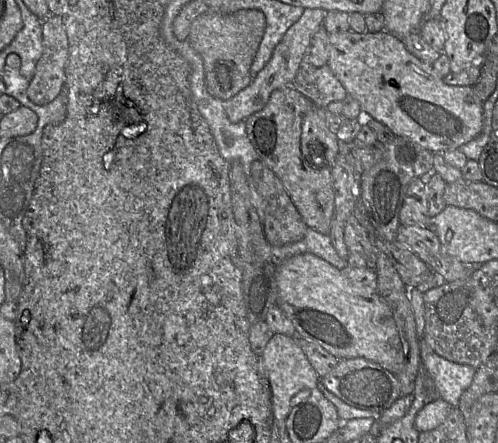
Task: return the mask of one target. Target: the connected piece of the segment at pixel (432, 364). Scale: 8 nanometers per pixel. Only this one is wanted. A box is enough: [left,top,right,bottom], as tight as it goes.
[420,338,475,408]

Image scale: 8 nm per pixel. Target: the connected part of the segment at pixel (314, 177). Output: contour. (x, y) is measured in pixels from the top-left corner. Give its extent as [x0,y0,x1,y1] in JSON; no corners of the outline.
[245,86,347,235]

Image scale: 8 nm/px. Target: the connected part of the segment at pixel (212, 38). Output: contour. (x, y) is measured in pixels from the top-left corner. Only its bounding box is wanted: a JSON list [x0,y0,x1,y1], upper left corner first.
[187,9,265,102]

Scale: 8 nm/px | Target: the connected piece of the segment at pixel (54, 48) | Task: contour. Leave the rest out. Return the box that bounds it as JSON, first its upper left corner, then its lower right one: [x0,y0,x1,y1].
[27,16,69,106]

